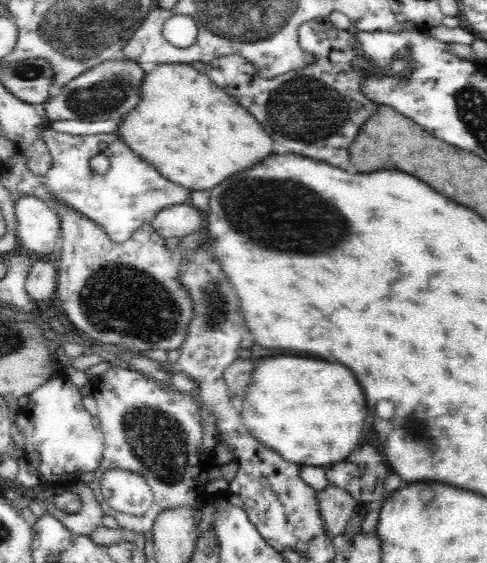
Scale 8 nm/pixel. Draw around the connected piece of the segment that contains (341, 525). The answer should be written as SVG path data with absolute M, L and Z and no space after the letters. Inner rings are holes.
M328 484L322 490L315 491L315 497L329 537L343 534L350 516L360 510L354 499L339 486Z

